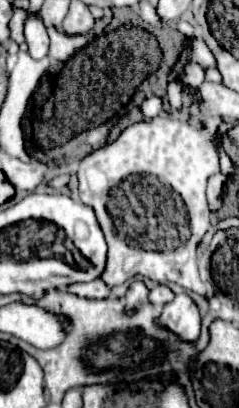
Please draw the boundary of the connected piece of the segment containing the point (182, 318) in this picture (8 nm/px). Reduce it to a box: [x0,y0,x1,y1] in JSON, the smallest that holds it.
[155,294,201,344]

